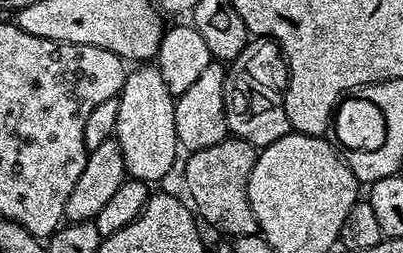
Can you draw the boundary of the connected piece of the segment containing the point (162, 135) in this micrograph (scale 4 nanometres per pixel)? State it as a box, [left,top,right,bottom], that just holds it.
[114,66,176,182]

